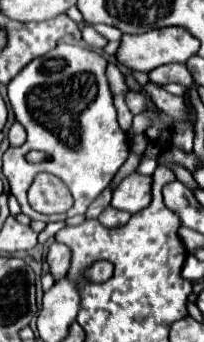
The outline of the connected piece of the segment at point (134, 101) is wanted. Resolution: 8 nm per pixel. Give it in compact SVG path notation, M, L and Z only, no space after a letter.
M129 91L129 93L125 95L125 101L127 101L127 105L129 105L129 109L131 109L131 113L133 113L133 115L137 115L137 113L141 113L141 111L143 111L145 97L147 97L147 93L145 93L145 91L143 91L143 93Z

